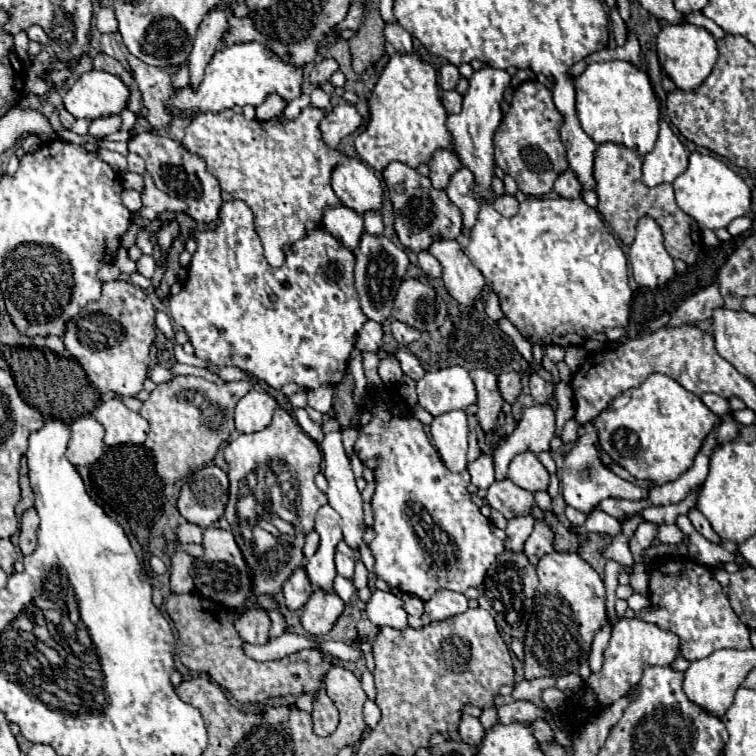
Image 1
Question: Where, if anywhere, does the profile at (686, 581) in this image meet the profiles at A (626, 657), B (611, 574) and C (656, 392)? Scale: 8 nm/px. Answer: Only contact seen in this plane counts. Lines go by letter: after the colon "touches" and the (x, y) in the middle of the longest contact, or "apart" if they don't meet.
A: touches (662, 629)
B: apart
C: apart

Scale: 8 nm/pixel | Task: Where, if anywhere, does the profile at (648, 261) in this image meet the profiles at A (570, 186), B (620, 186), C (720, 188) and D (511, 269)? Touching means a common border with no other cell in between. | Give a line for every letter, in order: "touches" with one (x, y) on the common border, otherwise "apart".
A: apart
B: touches (660, 231)
C: apart
D: touches (626, 257)

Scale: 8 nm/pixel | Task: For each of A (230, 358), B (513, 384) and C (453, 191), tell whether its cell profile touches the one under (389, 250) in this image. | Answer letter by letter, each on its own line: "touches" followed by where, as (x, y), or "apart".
A: touches (355, 287)
B: apart
C: apart

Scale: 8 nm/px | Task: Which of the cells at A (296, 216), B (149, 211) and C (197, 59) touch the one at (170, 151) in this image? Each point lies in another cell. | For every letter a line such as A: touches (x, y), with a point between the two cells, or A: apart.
A: touches (204, 161)
B: touches (167, 193)
C: apart

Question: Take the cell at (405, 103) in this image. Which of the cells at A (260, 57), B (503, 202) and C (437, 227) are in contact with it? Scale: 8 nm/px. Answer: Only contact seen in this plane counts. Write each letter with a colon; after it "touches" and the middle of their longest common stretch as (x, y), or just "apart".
A: apart
B: apart
C: touches (402, 163)

